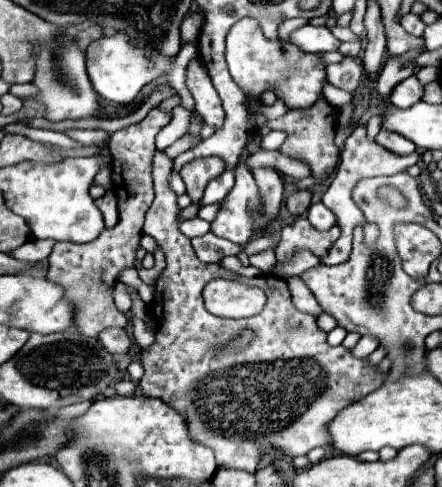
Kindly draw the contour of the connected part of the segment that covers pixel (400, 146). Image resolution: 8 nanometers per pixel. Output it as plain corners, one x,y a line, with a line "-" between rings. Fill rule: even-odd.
379,131
379,135
375,137
375,143
383,145
387,151
399,153
399,155
411,155
415,151
415,145
411,141
407,141
399,133
391,133
391,131

